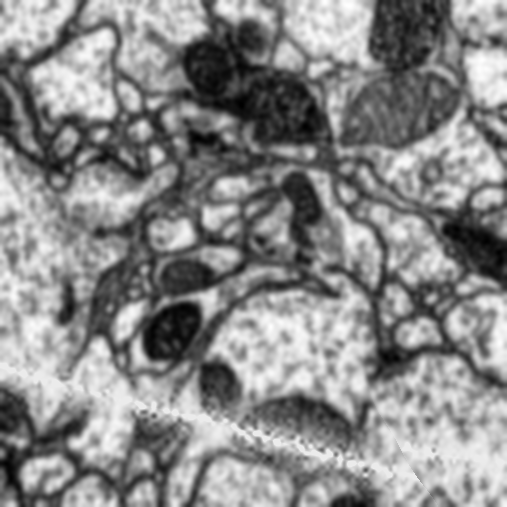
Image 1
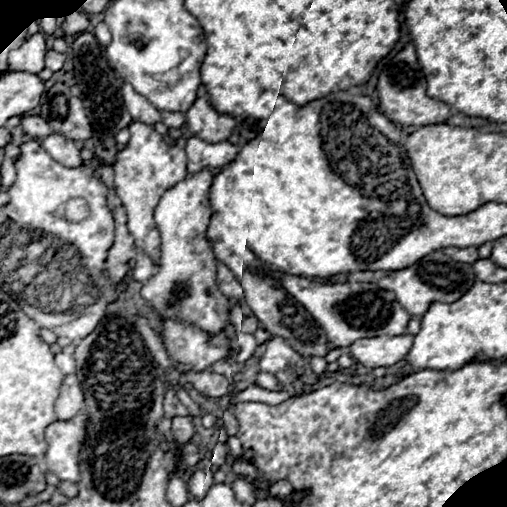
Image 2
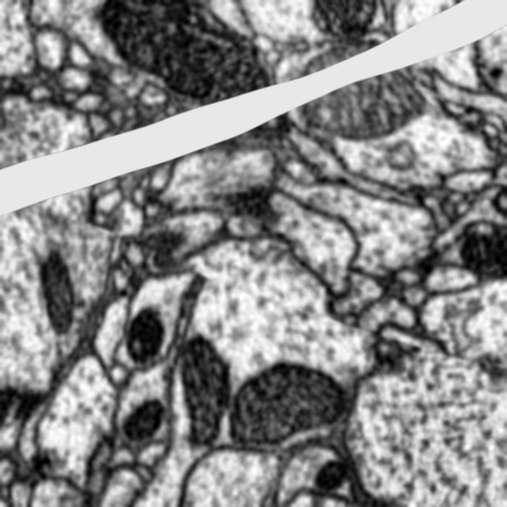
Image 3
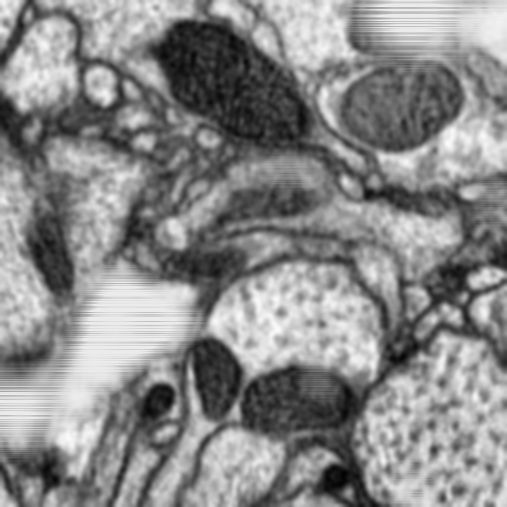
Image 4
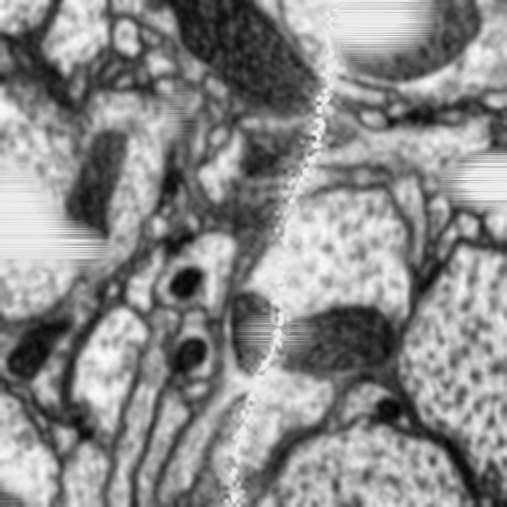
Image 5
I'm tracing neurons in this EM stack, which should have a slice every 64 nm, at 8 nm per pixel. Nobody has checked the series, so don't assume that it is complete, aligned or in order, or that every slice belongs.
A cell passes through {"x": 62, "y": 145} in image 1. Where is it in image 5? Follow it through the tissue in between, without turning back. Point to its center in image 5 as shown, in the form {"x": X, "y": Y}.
{"x": 80, "y": 81}

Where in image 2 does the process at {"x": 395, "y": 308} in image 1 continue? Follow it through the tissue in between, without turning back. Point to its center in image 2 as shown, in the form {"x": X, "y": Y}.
{"x": 200, "y": 153}

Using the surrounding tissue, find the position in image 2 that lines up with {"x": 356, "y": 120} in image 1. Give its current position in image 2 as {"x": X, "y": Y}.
{"x": 81, "y": 300}

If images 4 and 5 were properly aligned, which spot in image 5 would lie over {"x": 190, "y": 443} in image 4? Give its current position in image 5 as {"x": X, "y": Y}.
{"x": 221, "y": 401}

